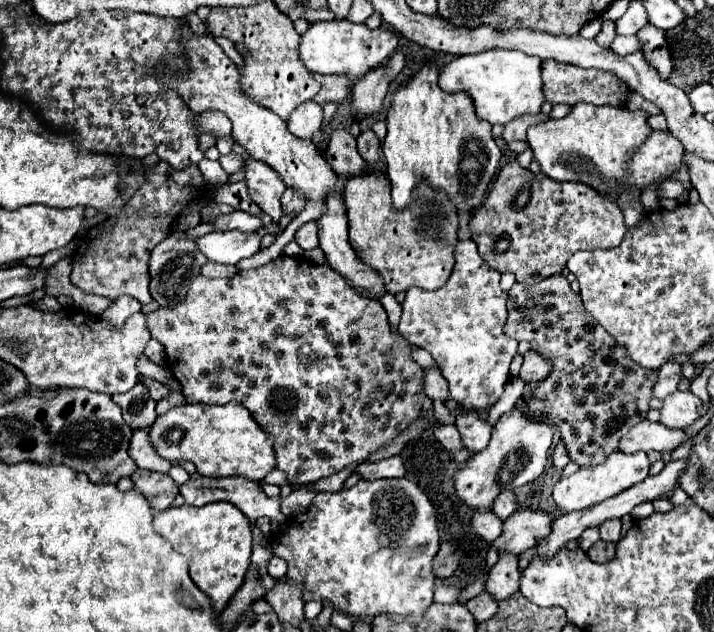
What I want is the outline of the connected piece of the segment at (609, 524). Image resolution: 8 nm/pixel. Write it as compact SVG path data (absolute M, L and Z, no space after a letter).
M606 520L604 524L600 524L600 538L606 542L618 542L620 540L620 520Z

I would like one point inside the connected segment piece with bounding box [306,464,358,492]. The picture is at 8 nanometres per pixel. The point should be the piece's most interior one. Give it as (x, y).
(335, 483)

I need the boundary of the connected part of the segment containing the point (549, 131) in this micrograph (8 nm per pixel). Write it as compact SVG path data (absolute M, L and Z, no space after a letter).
M576 104L572 106L572 112L560 120L550 118L542 124L530 126L528 146L532 148L542 174L548 178L584 182L598 192L614 192L616 184L626 176L628 160L652 132L646 118L646 112L630 112L624 106Z

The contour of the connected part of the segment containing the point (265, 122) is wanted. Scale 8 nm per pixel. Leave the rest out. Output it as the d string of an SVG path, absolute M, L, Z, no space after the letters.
M180 20L180 30L182 30L186 72L180 74L180 72L170 72L168 68L158 68L158 72L156 72L158 80L162 80L168 88L174 88L184 98L186 106L194 114L202 114L208 110L224 112L232 120L232 138L240 146L244 146L246 152L254 160L262 160L274 172L278 172L278 176L282 178L286 188L292 188L298 194L306 196L306 208L286 226L286 230L280 236L276 236L272 246L268 246L268 248L256 252L254 256L240 260L236 264L238 270L256 268L256 266L262 266L262 264L278 258L284 252L286 244L294 240L294 234L302 224L306 224L310 220L320 220L322 214L326 214L326 202L328 202L328 196L334 194L334 190L336 190L338 176L332 170L332 166L326 162L326 158L320 154L320 150L314 146L312 140L296 138L286 128L286 122L280 116L258 106L256 102L252 102L244 96L244 92L238 88L236 64L224 54L224 50L220 48L220 44L216 44L216 40L212 36L208 36L208 34L194 36L194 32L190 30L188 24L184 24L184 20Z

